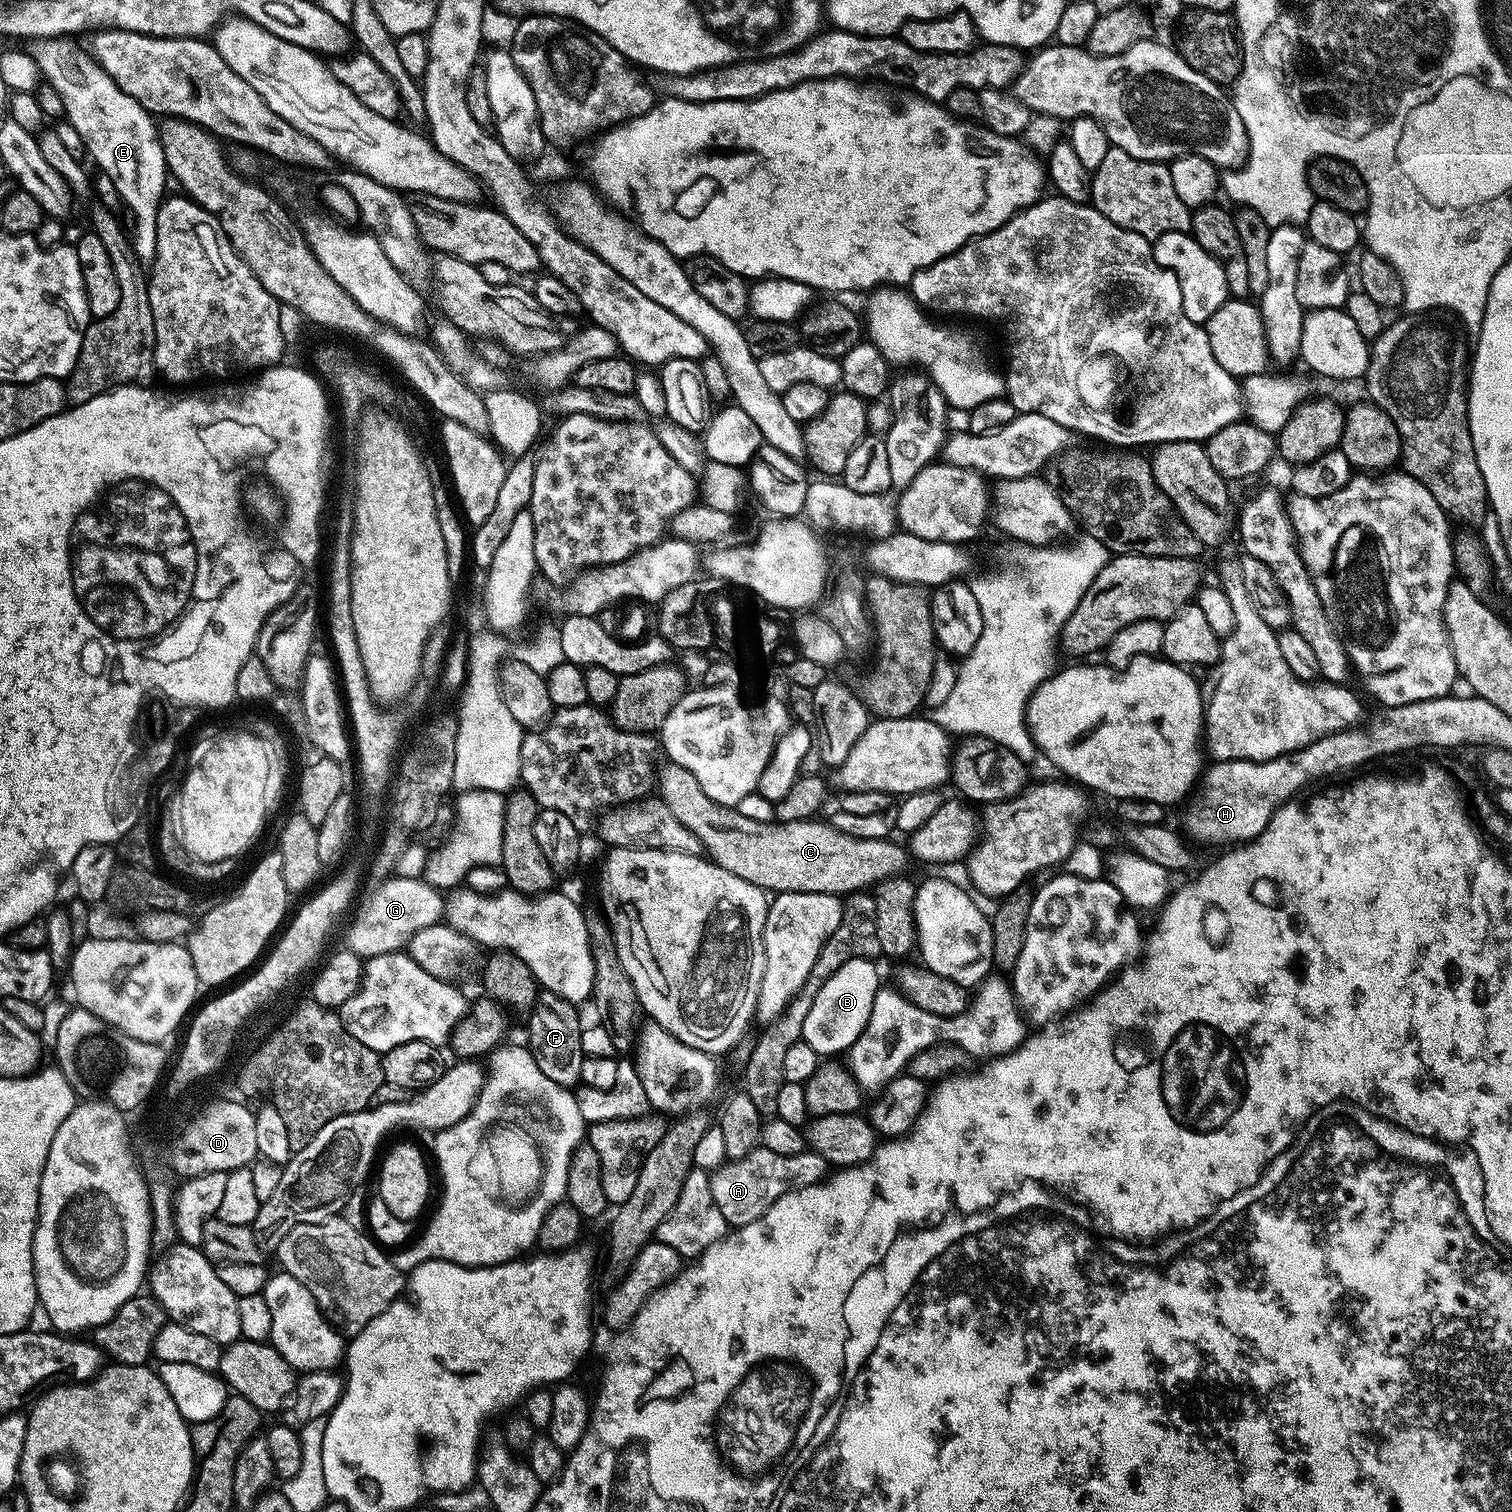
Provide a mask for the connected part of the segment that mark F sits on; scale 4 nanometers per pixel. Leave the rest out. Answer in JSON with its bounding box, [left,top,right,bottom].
[526,991,583,1089]

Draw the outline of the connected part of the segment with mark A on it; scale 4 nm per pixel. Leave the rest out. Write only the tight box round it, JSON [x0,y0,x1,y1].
[710,1146,829,1228]

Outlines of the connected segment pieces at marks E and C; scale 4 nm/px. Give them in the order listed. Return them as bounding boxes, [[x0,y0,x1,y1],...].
[[30,38,168,265],[658,762,910,898]]

